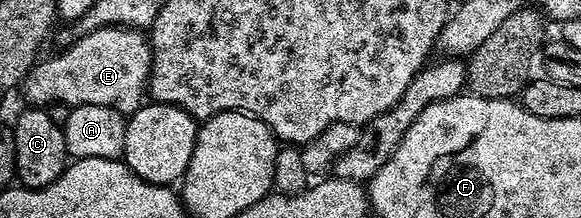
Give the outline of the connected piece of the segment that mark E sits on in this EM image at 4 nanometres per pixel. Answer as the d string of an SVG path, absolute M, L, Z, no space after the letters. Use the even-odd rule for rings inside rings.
M107 25L104 29L84 32L74 45L69 45L58 57L38 60L29 70L23 82L25 97L30 106L49 107L52 101L58 101L61 107L74 105L98 105L111 107L126 115L140 109L147 97L149 72L151 71L152 51L149 50L149 38L142 30L127 29L120 25Z

